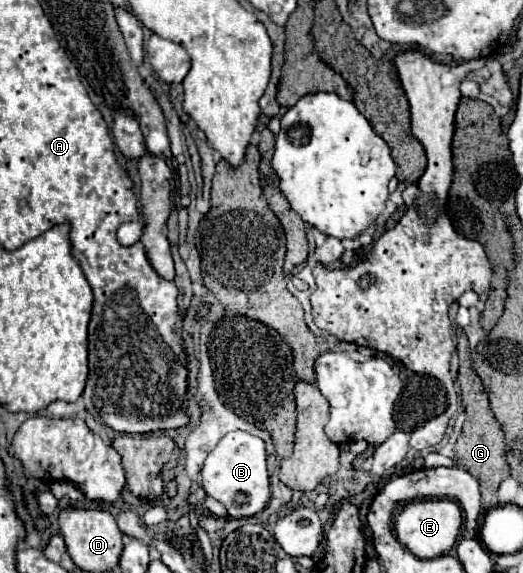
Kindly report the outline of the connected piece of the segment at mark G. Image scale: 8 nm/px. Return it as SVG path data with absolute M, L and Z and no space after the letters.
M456 329L458 337L458 357L460 357L460 371L458 371L458 383L462 389L462 403L466 409L466 421L462 427L462 435L458 437L454 445L454 467L460 467L468 471L472 477L478 479L480 483L480 493L482 493L482 507L490 509L496 505L496 491L498 485L504 479L504 433L494 419L494 413L490 409L488 397L484 393L480 377L472 369L470 361L470 351L468 351L468 339L462 329Z

